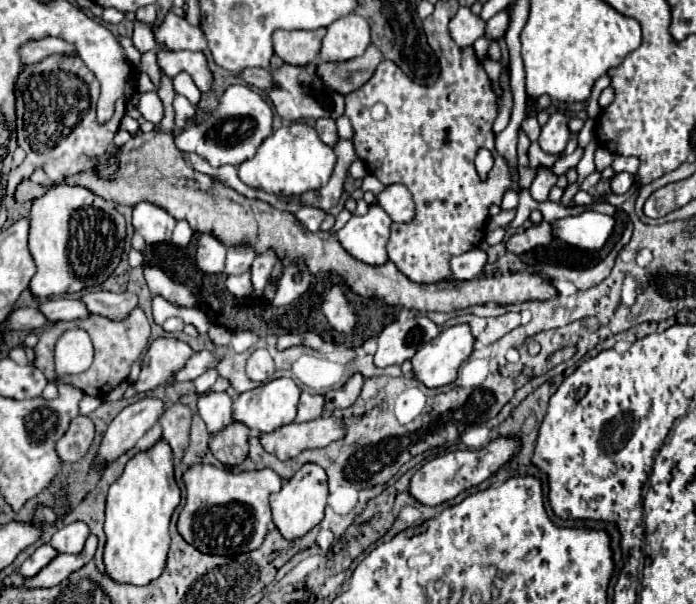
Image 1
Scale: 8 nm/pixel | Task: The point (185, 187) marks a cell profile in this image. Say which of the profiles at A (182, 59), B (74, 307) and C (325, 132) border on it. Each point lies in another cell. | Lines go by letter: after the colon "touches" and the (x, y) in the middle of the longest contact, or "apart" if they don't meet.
A: touches (166, 75)
B: apart
C: apart

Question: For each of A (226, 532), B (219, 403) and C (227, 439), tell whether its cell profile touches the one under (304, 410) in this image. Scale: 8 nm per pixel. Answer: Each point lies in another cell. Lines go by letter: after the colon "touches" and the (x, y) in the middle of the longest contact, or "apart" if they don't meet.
A: apart
B: apart
C: apart

